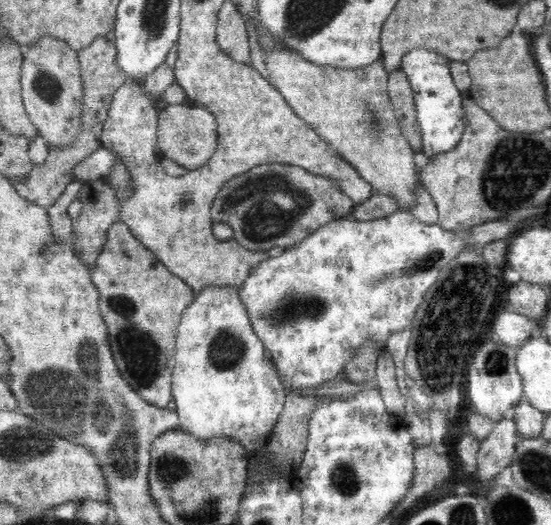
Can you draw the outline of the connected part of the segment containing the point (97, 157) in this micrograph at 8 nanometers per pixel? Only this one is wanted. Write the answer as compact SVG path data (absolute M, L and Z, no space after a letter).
M99 146L91 155L88 155L83 161L79 161L75 165L75 169L69 173L71 182L78 181L87 183L99 179L99 177L109 177L111 169L121 163L127 166L127 162L123 160L121 154L108 150L105 146Z

